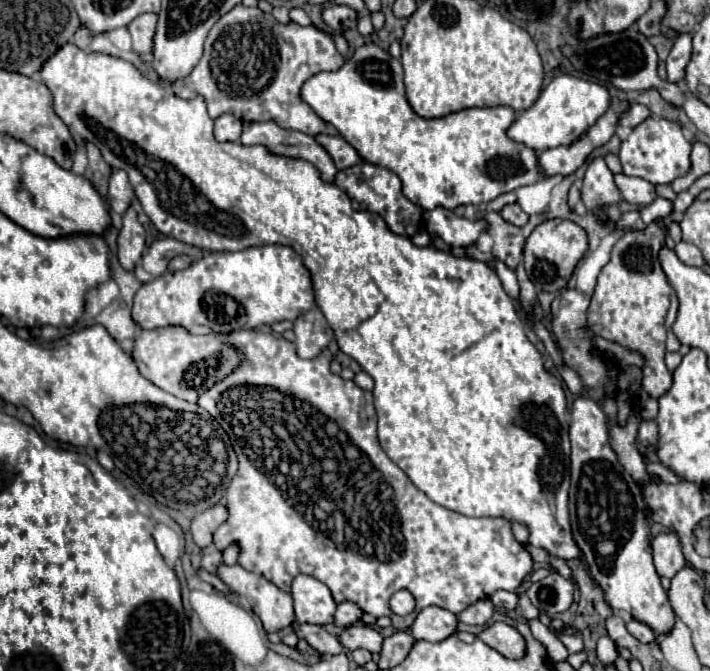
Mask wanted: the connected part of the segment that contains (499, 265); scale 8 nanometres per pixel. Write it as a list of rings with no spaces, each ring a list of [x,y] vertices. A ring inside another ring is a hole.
[[[495,260],[495,272],[497,272],[497,276],[499,276],[505,292],[515,300],[515,306],[517,306],[517,310],[521,312],[521,306],[519,306],[519,284],[517,284],[515,272],[513,272],[511,268],[507,268],[507,266],[505,266],[503,262],[499,262],[499,260]]]

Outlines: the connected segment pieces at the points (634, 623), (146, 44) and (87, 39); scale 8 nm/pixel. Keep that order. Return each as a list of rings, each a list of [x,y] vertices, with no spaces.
[[[635,618],[627,620],[627,630],[629,630],[637,640],[641,640],[641,642],[653,642],[653,638],[655,638],[653,630],[651,630],[647,624],[643,624],[643,622],[635,620]]]
[[[139,14],[139,18],[135,18],[135,22],[127,26],[133,40],[133,50],[137,54],[151,52],[155,26],[157,26],[157,14]]]
[[[81,26],[81,28],[75,32],[73,44],[79,46],[81,50],[87,50],[87,48],[89,48],[89,44],[91,44],[91,34],[89,34],[89,30],[87,30],[85,26]]]

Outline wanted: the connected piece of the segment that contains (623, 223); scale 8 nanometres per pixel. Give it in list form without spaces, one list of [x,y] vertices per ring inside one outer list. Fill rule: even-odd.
[[[631,210],[631,212],[625,212],[623,218],[617,222],[617,230],[627,230],[629,226],[635,226],[641,222],[641,214],[639,210]]]

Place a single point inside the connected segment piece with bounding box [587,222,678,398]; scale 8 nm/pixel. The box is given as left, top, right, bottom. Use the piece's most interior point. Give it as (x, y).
(633, 305)

